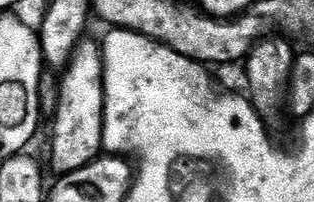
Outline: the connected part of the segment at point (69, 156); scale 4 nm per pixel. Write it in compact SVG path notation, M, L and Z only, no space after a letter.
M91 37L81 40L61 78L57 83L59 105L53 112L55 128L51 131L51 167L59 175L68 175L100 158L103 151L105 89L102 46L96 40L94 43Z

